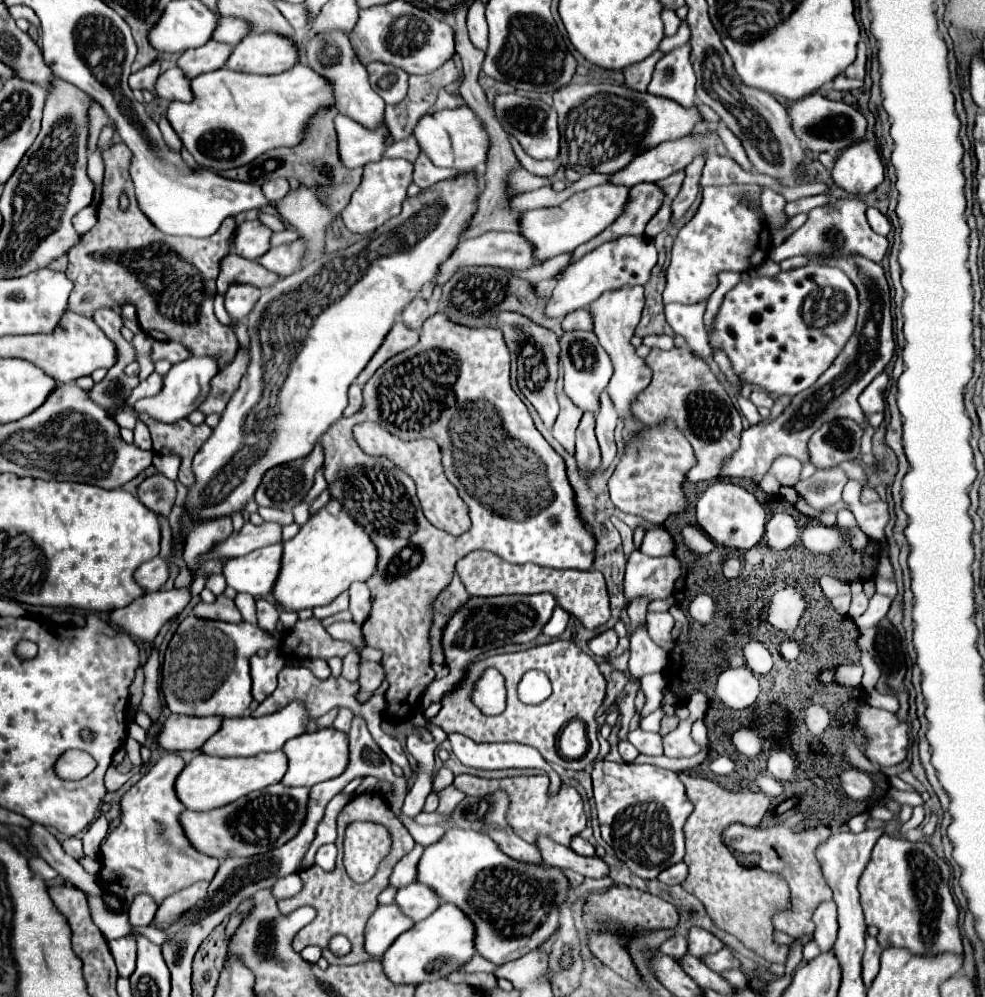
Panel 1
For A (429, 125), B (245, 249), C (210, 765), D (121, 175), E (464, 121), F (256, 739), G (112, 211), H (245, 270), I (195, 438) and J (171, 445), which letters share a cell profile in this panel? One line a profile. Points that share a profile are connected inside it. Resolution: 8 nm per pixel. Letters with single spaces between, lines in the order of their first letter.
A E
B
C
D G
F
H
I J

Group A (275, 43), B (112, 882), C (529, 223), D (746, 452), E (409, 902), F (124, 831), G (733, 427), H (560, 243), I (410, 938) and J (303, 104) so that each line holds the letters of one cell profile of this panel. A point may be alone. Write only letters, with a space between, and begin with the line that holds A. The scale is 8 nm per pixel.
A
B F
C H
D
E
G
I
J

